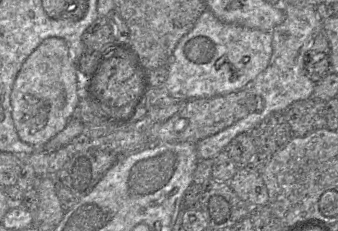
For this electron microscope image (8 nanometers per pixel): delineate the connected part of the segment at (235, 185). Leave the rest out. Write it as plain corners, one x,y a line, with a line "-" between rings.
239,167
229,184
235,193
249,205
265,206
268,204
268,190
261,172
250,167

